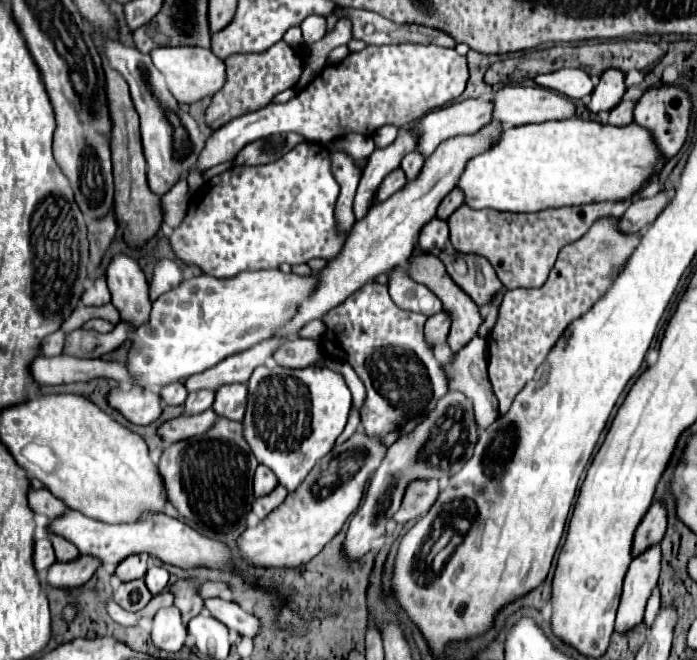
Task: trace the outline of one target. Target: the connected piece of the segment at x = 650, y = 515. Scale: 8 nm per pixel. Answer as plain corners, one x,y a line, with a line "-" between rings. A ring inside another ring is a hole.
655,502
651,510
645,514
639,530
635,532
635,556
641,554
643,548
651,546
651,542
661,542
667,530
667,508
663,502

